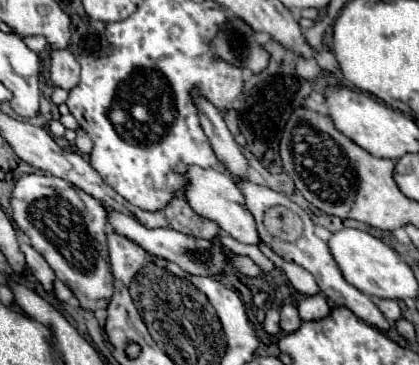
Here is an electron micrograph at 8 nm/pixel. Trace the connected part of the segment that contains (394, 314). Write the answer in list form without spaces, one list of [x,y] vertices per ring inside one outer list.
[[[376,300],[376,304],[388,322],[396,322],[402,316],[402,310],[396,300]]]

